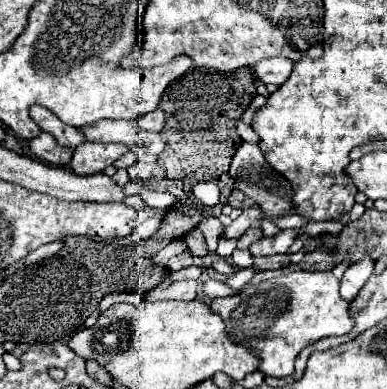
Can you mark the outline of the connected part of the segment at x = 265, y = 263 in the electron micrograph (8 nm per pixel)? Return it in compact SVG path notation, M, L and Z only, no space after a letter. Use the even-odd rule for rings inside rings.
M272 256L272 258L256 258L252 268L254 270L278 270L290 264L290 256Z

